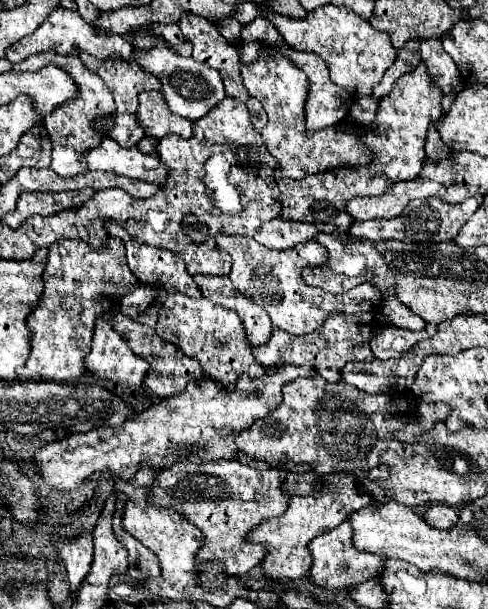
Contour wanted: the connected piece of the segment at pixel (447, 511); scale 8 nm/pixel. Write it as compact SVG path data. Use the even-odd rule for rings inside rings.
M439 505L439 507L429 507L425 511L425 517L423 519L429 523L429 527L435 527L435 529L451 529L459 521L459 513L453 507Z

